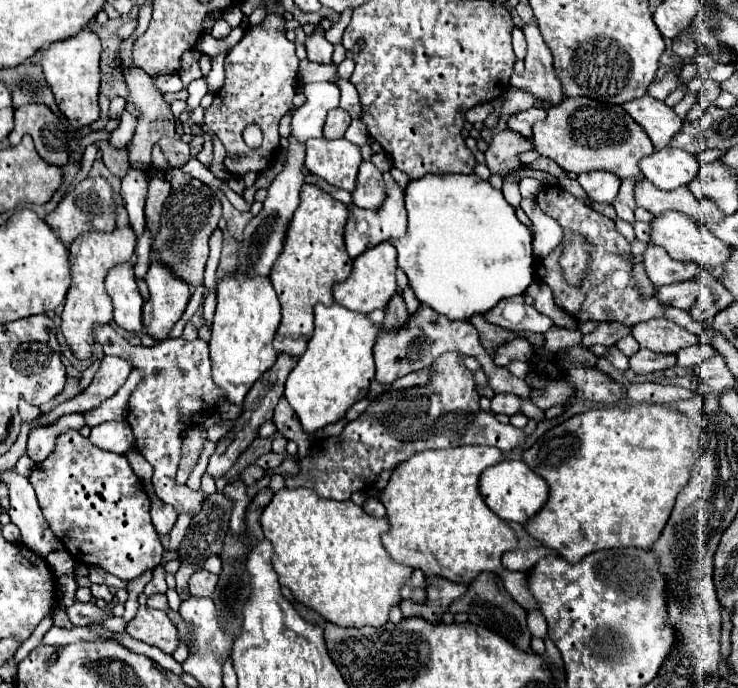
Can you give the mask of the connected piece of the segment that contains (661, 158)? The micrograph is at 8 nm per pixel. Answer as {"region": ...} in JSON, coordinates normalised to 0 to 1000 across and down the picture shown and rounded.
{"region":[[[900,214],[894,219],[886,219],[883,225],[867,234],[870,254],[900,278],[935,269],[935,263],[946,254],[946,246],[949,237],[938,222],[913,214]]]}

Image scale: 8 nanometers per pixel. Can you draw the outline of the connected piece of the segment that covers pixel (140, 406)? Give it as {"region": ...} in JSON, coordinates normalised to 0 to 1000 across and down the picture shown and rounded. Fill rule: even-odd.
{"region":[[[136,472],[130,478],[130,496],[141,504],[144,516],[165,519],[176,528],[179,536],[192,542],[190,557],[176,571],[173,603],[171,612],[179,621],[184,653],[195,661],[195,667],[206,676],[209,693],[209,717],[228,734],[233,734],[241,749],[271,746],[282,719],[276,714],[260,714],[257,708],[247,708],[238,702],[238,685],[247,664],[247,629],[260,621],[263,603],[290,600],[298,583],[306,580],[306,571],[287,551],[287,522],[282,513],[282,499],[274,493],[252,496],[225,493],[209,504],[179,504],[163,490],[152,472]]]}

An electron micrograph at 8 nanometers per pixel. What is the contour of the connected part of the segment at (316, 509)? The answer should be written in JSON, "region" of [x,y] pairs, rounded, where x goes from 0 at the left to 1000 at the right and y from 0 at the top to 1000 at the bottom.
{"region":[[[379,711],[352,751],[358,781],[369,789],[369,824],[379,839],[379,850],[390,853],[401,874],[425,885],[442,903],[458,911],[518,911],[526,903],[531,879],[542,876],[542,853],[558,836],[558,827],[537,818],[515,789],[515,778],[526,772],[523,754],[501,751],[477,728],[439,725],[425,711]]]}

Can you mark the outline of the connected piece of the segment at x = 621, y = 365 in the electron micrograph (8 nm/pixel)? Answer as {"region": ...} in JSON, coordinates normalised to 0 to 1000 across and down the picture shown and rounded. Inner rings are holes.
{"region":[[[827,504],[827,510],[824,510],[821,519],[829,525],[832,533],[837,533],[837,536],[843,536],[843,539],[848,539],[848,536],[854,533],[854,531],[851,531],[851,519],[848,519],[837,504]]]}

